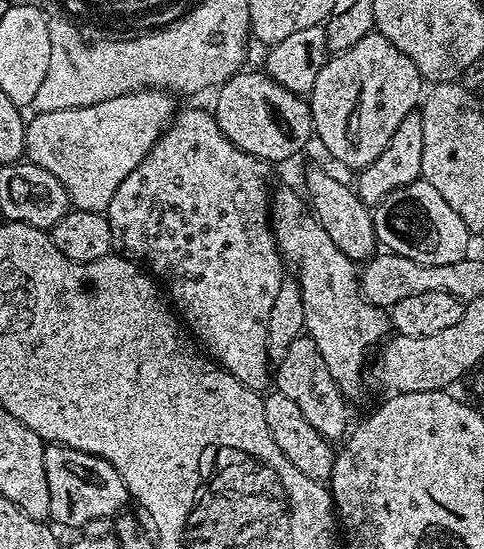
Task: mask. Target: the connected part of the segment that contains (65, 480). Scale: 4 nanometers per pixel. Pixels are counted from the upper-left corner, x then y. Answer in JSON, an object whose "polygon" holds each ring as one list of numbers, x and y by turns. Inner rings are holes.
{"polygon":[[46,446,44,452,44,472,48,476,48,496,52,500,50,517,62,526,86,526,89,522,98,522,101,518,113,519,119,512,127,509,126,502,131,501,131,496,126,491,124,480,108,460,104,460,99,454,80,452,76,448,67,446]]}

